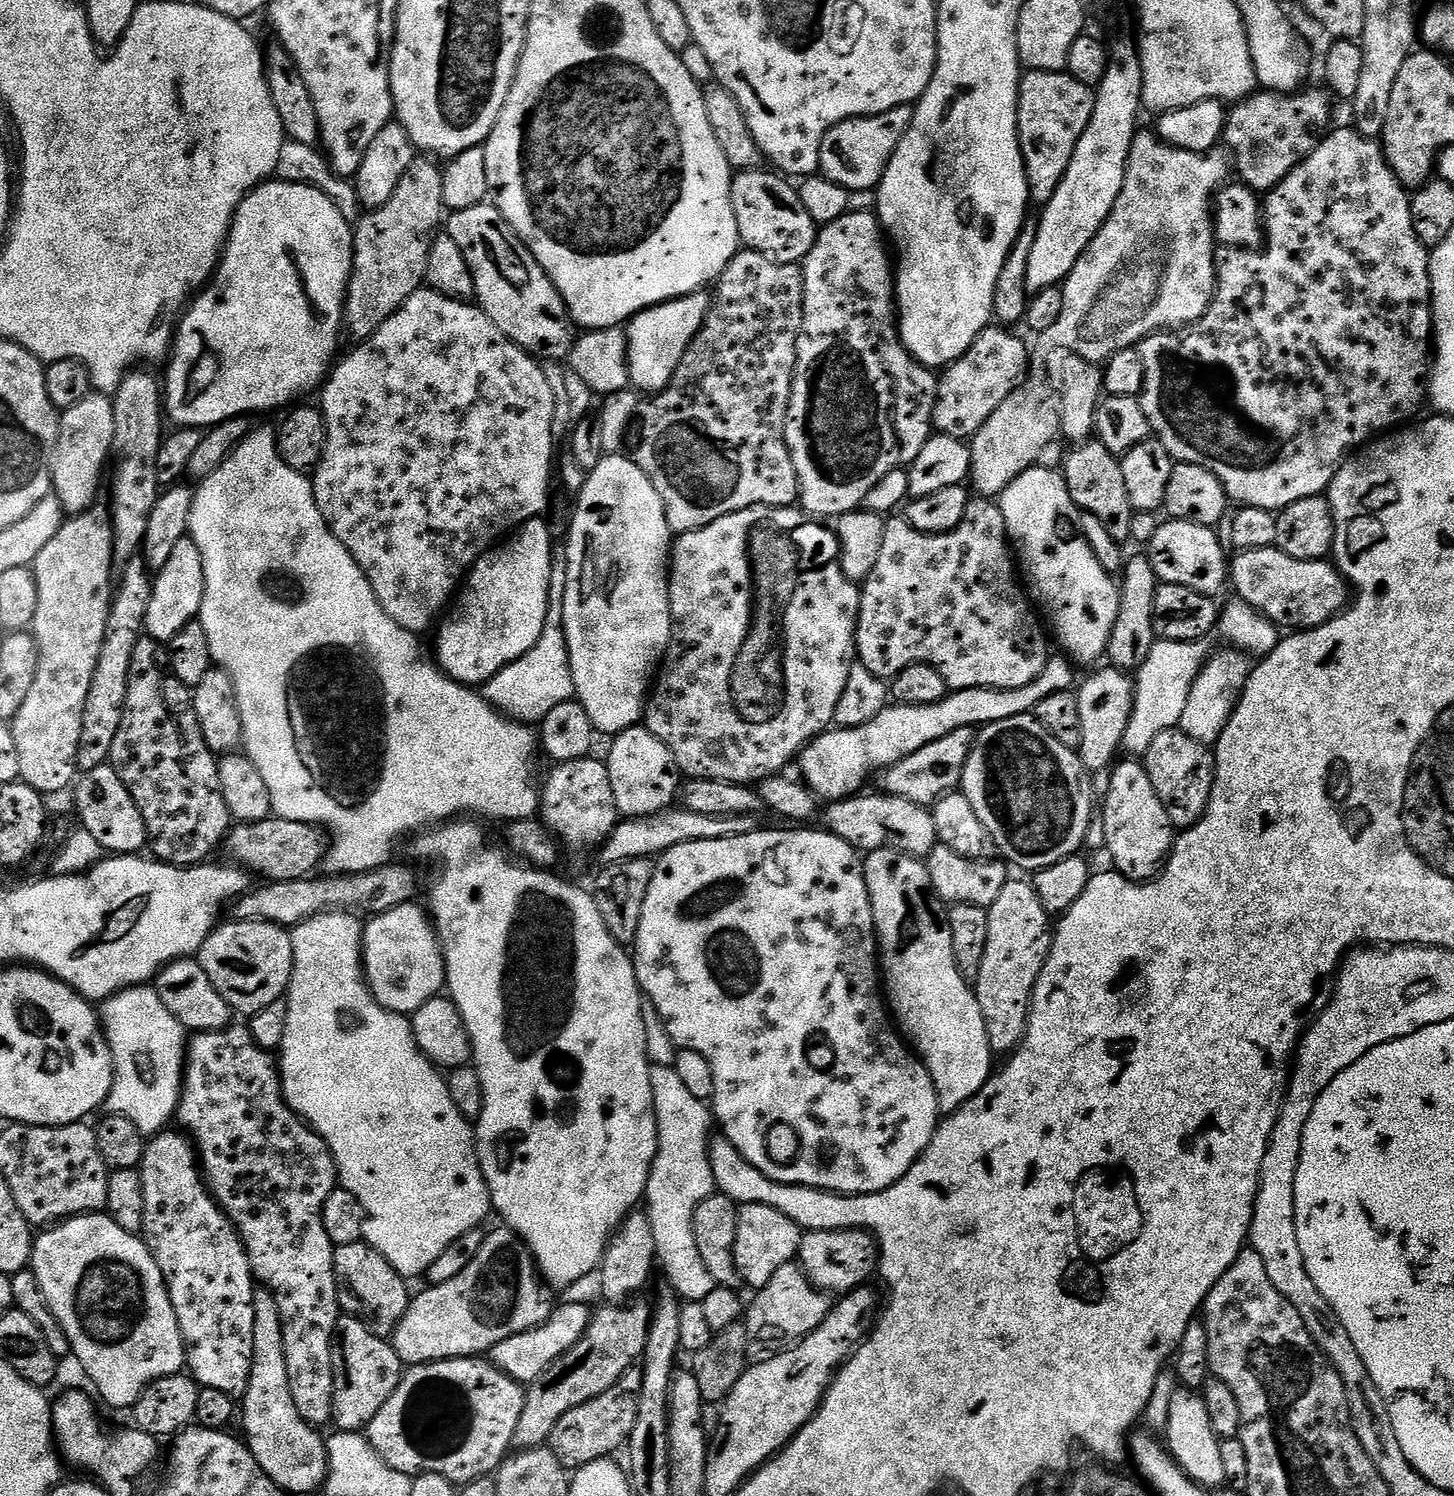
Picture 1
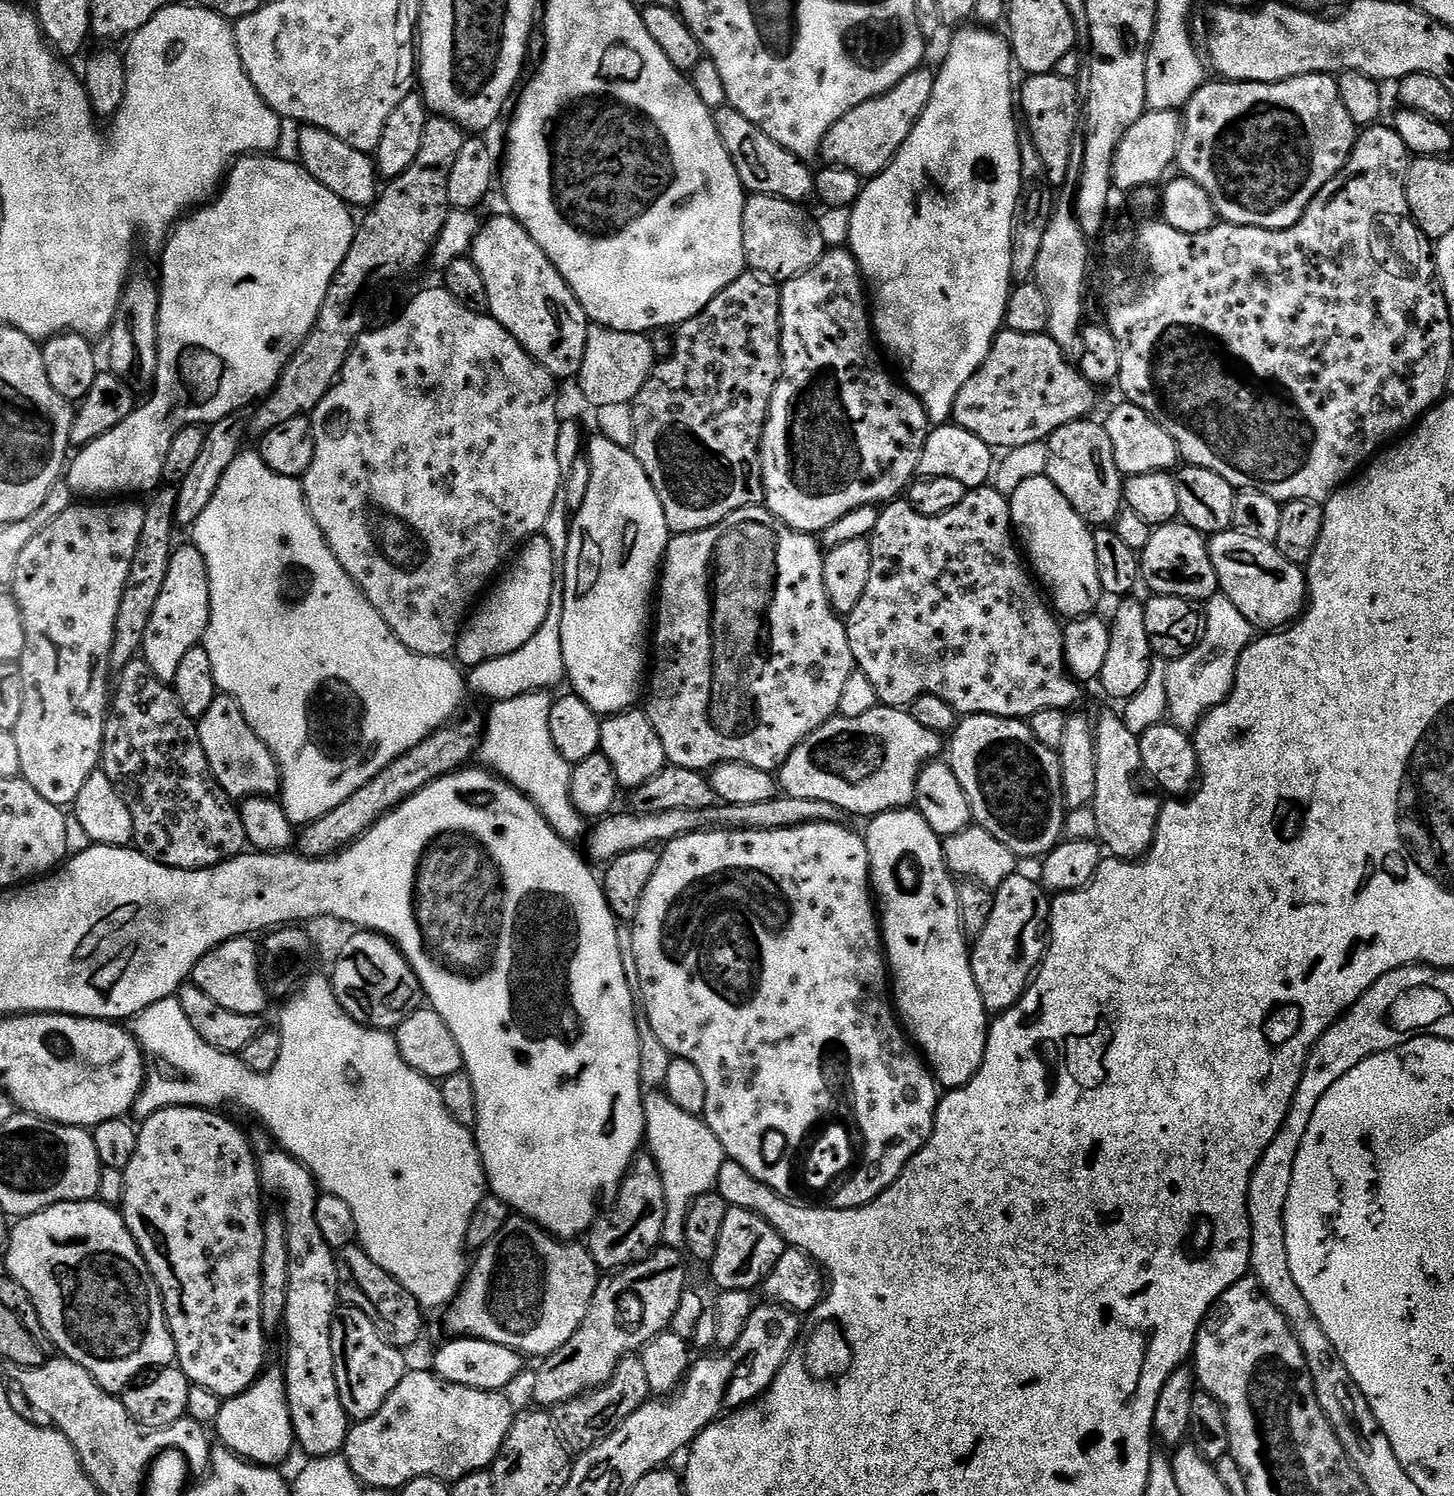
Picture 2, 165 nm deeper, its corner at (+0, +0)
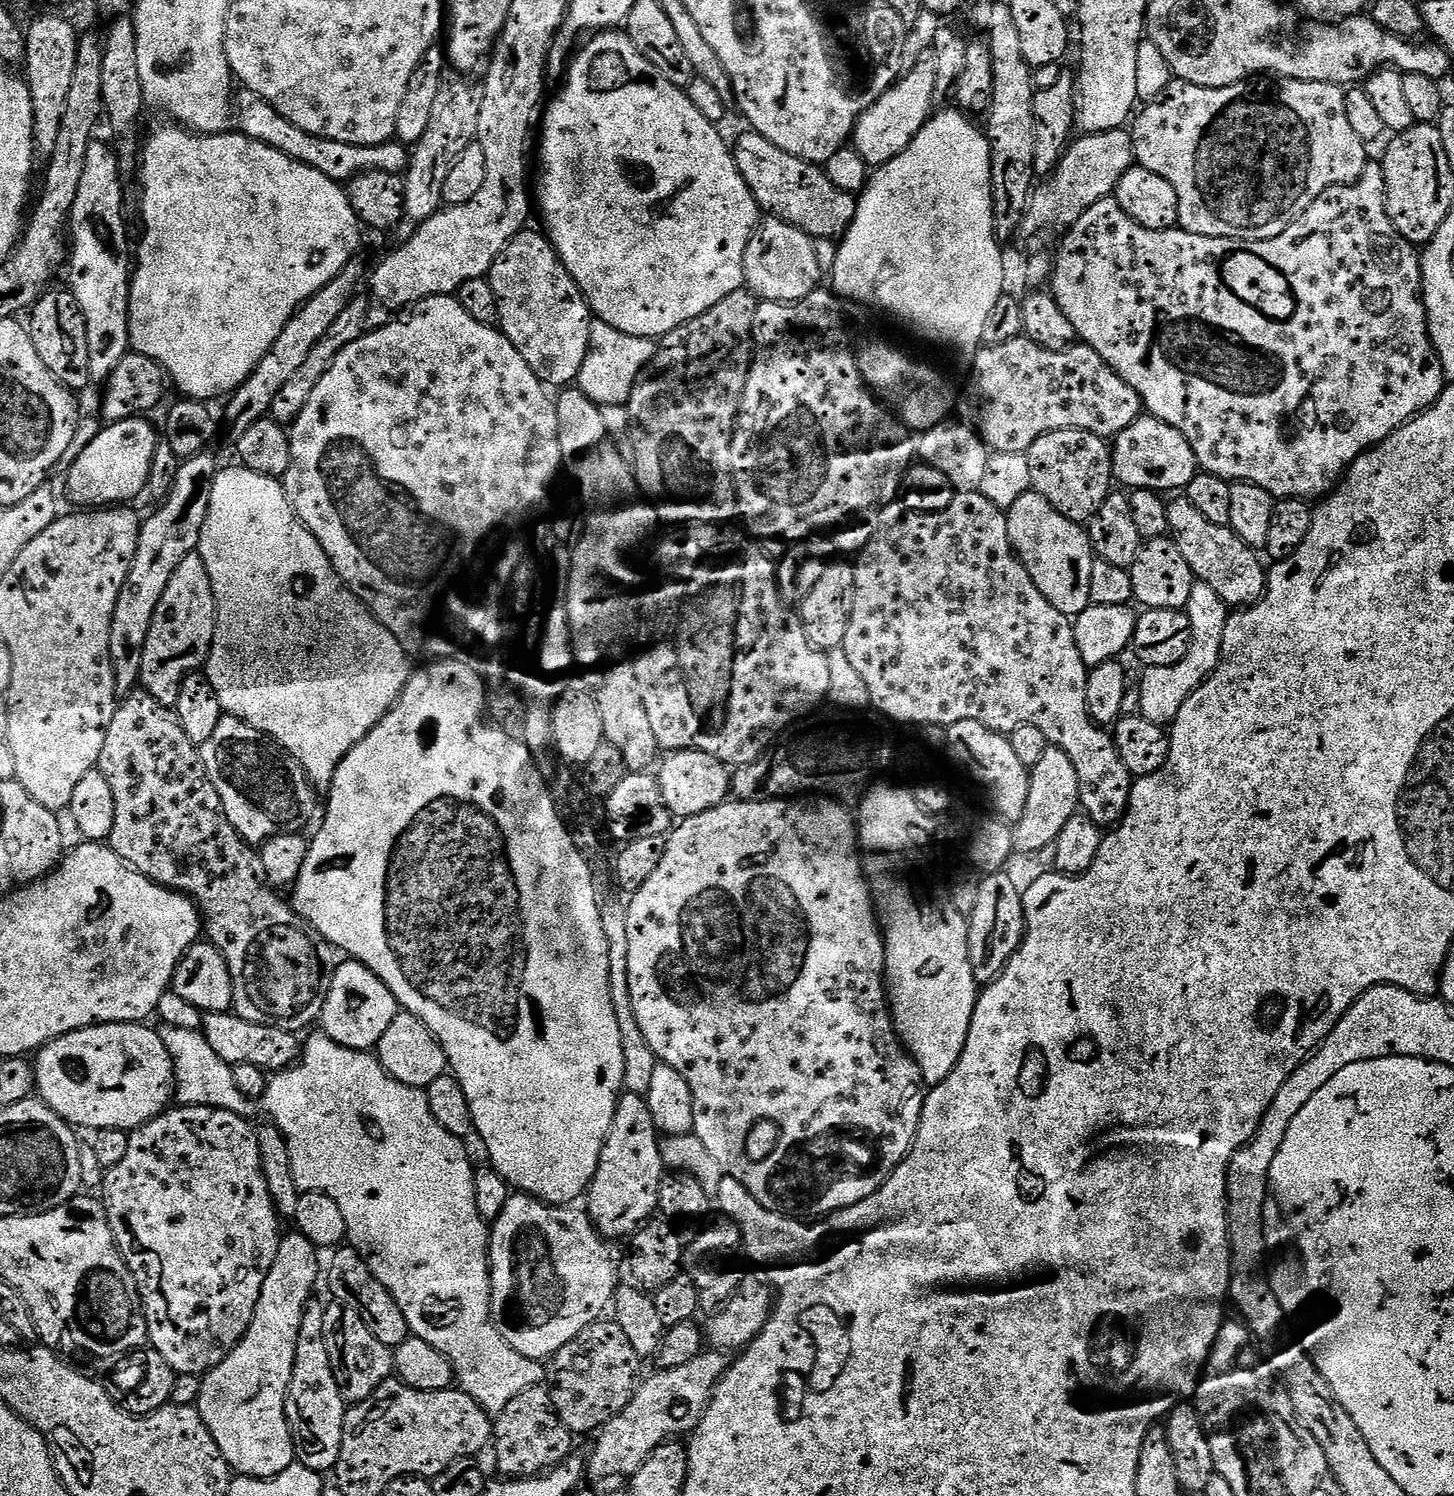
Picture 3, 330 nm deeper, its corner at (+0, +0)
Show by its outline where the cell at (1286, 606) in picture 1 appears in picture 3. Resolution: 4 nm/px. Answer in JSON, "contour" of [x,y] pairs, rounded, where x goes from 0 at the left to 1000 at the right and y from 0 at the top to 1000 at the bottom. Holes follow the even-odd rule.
{"contour":[[[816,333],[803,337],[803,352],[816,376],[818,376],[820,385],[825,390],[834,392],[843,404],[858,405],[863,404],[869,398],[872,382],[871,377],[869,380],[867,375],[867,370],[854,362],[847,352],[832,349],[832,346],[829,346],[829,344],[827,344],[827,341],[824,341],[824,338],[819,337]]]}

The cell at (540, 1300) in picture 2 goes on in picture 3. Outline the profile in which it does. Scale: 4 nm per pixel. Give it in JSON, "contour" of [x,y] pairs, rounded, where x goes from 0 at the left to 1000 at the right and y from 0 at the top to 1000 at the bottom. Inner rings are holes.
{"contour":[[[353,798],[348,803],[343,814],[338,816],[337,818],[336,847],[338,851],[338,883],[341,884],[343,892],[345,892],[345,894],[348,894],[348,897],[351,897],[351,900],[354,900],[354,902],[356,902],[356,905],[359,905],[365,909],[374,910],[382,906],[384,902],[387,902],[387,900],[389,900],[395,893],[400,892],[400,889],[403,889],[403,886],[406,886],[413,882],[417,878],[415,877],[417,874],[419,876],[424,866],[425,855],[424,856],[424,845],[421,843],[421,837],[418,835],[420,834],[419,830],[416,829],[413,826],[413,823],[408,820],[404,809],[401,807],[396,807],[399,806],[375,805],[374,803],[369,802],[367,799]]]}

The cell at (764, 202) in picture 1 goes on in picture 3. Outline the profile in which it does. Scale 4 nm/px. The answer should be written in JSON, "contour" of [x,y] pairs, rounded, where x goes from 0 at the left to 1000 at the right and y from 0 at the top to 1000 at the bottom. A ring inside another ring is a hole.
{"contour":[[[525,146],[520,150],[512,170],[512,186],[514,195],[523,201],[532,201],[545,203],[556,198],[561,193],[565,192],[568,179],[564,177],[561,169],[562,161],[549,151],[540,147]]]}

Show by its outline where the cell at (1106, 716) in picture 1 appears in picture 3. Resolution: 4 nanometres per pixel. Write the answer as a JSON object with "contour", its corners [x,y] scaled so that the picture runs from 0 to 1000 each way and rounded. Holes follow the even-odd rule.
{"contour":[[[721,499],[719,504],[717,504],[716,508],[708,514],[707,522],[708,531],[706,533],[706,541],[697,551],[699,570],[716,569],[718,566],[726,563],[728,557],[730,557],[730,552],[733,552],[733,549],[736,549],[736,547],[741,545],[743,540],[743,523],[739,509],[729,500]]]}

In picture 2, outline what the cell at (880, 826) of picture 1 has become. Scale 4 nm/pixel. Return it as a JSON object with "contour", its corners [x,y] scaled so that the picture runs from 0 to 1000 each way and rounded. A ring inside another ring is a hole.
{"contour":[[[535,531],[530,536],[513,536],[512,537],[496,537],[495,540],[490,539],[478,539],[469,541],[455,541],[453,544],[442,544],[434,541],[422,542],[420,544],[411,547],[404,557],[404,570],[410,575],[420,576],[433,568],[442,568],[449,566],[456,566],[460,561],[466,561],[475,556],[485,555],[511,555],[512,556],[523,556],[524,555],[535,555],[536,553],[548,553],[550,551],[562,549],[575,549],[579,543],[573,537],[557,533],[547,533]]]}

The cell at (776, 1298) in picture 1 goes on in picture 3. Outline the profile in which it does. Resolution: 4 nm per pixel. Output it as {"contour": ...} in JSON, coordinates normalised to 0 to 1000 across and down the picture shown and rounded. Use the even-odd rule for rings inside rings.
{"contour":[[[485,902],[480,908],[477,908],[477,910],[472,910],[472,913],[454,914],[446,922],[446,920],[441,922],[440,928],[436,932],[436,934],[433,934],[431,943],[428,943],[419,952],[412,955],[409,961],[410,966],[407,968],[407,974],[405,973],[403,976],[404,989],[418,989],[420,987],[434,988],[443,979],[444,975],[447,975],[447,972],[453,969],[453,967],[478,957],[484,947],[484,943],[487,942],[487,938],[490,936],[490,930],[497,922],[498,918],[501,916],[501,911],[501,907],[497,903]]]}

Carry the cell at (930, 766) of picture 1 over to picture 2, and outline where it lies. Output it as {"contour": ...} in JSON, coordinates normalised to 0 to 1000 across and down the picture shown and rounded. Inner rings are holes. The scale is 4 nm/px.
{"contour":[[[604,472],[601,475],[596,475],[596,477],[590,477],[590,480],[576,477],[572,481],[569,481],[565,485],[563,485],[563,488],[560,488],[554,493],[552,493],[552,496],[549,496],[549,499],[546,499],[546,501],[541,506],[539,510],[536,511],[535,524],[538,527],[539,531],[565,535],[569,537],[573,537],[574,540],[577,540],[578,543],[583,545],[584,543],[586,545],[599,547],[605,543],[613,543],[614,540],[623,540],[630,534],[630,523],[633,519],[633,515],[635,514],[636,511],[644,507],[647,505],[648,497],[646,500],[646,492],[647,490],[644,487],[634,485],[634,483],[631,483],[631,480],[629,480],[627,475],[621,473]]]}

